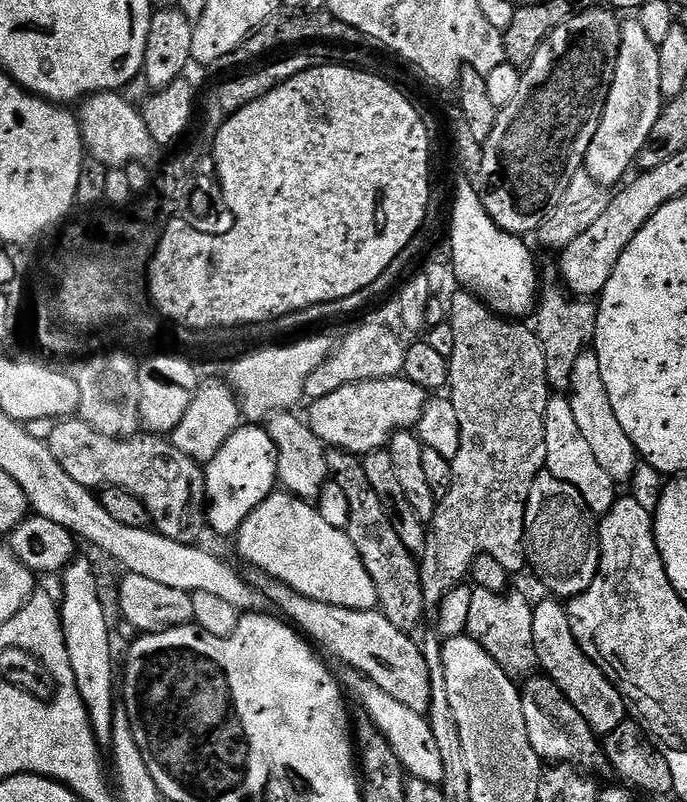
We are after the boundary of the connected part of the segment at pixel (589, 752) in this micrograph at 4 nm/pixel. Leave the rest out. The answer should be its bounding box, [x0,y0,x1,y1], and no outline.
[520,675,609,777]

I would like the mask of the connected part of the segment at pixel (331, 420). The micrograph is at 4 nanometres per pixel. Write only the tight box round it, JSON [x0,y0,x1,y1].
[306,375,429,454]

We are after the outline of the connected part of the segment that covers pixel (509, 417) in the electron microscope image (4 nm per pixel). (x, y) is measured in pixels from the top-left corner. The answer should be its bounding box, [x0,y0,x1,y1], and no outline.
[418,290,550,606]

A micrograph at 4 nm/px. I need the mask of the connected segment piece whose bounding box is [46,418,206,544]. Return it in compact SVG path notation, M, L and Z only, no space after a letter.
M79 418L61 419L51 426L52 433L46 436L48 449L58 460L58 466L62 466L62 470L66 470L66 474L70 474L74 482L93 490L111 486L134 494L134 498L138 498L146 506L151 527L174 542L196 544L199 536L206 532L204 468L201 461L182 454L182 450L178 450L171 439L160 434L137 434L127 438L107 436Z

